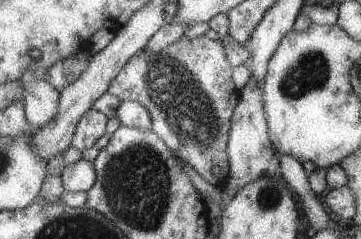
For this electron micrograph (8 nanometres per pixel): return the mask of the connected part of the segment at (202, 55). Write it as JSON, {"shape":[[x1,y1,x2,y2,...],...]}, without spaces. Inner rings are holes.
{"shape":[[207,33,203,36,196,37,195,39,188,39,182,37,178,42,167,46,162,52,154,54,153,52,142,50,137,56,126,66,126,70,120,73,110,85,108,93,118,98,118,100,134,100,142,103,146,108,149,108,153,116,153,128,152,130,160,135,160,138,167,142,168,148,179,158,179,160,186,162,193,170,198,172,206,181,215,185,223,191,226,186,226,181,229,177,229,170,231,169,231,161,227,151,229,145,229,132,231,131,231,124,235,113,236,105,239,103,241,92,236,88,234,80,232,80,232,64,228,62,228,56,226,56,226,48,222,44,222,40,216,36]]}

